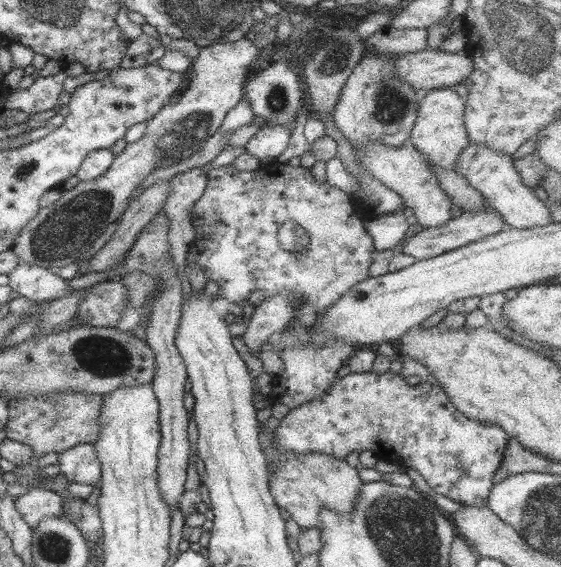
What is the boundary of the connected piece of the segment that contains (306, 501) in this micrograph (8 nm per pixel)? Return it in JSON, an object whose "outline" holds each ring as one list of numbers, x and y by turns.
{"outline":[[274,431,270,435,270,445,276,453,278,460,273,466,268,464,268,475,270,475,270,493,276,501,276,505,285,508,292,520,295,520,300,528,322,528,318,522,320,508,336,510,338,514,350,514,354,510,354,502,358,498,358,490,364,483,360,479,359,469,352,468,345,459,334,458,324,454,292,454,286,450,280,450,280,446,274,444]]}

